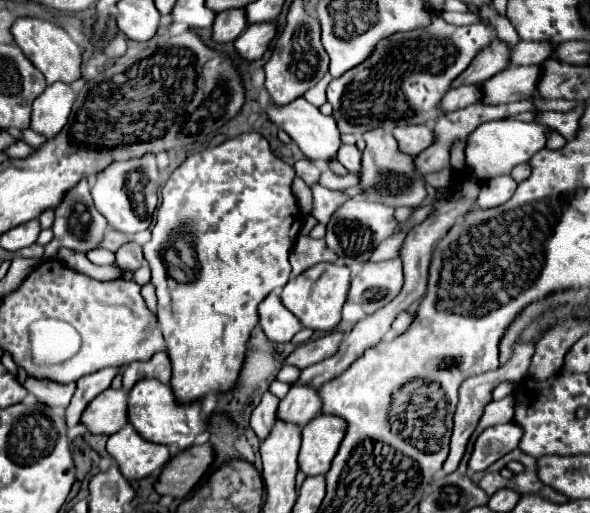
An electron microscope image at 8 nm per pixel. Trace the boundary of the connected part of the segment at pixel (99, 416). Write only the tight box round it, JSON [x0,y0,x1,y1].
[82,389,128,433]

